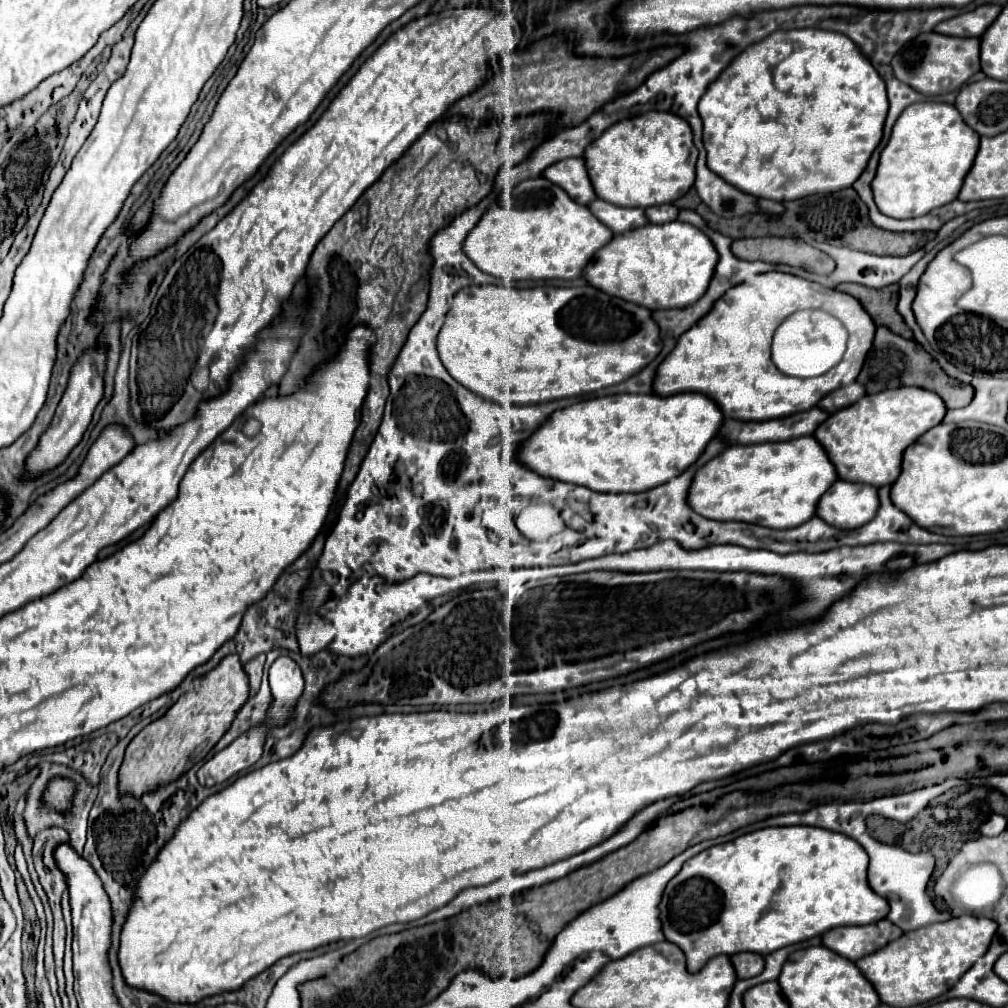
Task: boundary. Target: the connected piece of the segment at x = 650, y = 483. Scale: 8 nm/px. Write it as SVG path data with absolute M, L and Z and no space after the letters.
M683 392L669 398L657 394L615 394L603 398L589 398L555 410L537 432L527 438L517 452L517 462L537 472L539 476L585 486L595 492L645 492L669 482L691 466L709 440L717 436L723 414L705 394Z

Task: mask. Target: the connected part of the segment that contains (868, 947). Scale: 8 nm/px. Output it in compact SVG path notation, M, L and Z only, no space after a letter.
M887 918L865 924L865 926L839 926L823 934L821 942L829 950L849 958L859 960L861 956L873 954L891 940L899 938L903 932L895 924L891 924Z

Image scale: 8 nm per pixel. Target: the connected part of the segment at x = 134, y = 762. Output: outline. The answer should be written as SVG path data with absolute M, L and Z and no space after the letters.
M225 656L217 668L191 682L181 698L149 726L145 726L127 746L125 762L119 770L121 792L131 792L141 796L143 792L155 790L169 780L177 780L193 764L203 760L207 752L219 742L219 738L229 730L237 712L249 698L249 678L243 670L239 656Z

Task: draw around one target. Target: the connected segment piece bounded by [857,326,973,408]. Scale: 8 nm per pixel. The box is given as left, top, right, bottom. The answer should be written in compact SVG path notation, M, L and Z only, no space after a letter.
M885 326L877 328L873 346L865 358L865 364L859 372L859 376L857 376L857 382L865 384L867 394L877 394L881 390L899 388L899 386L925 388L925 390L935 392L937 396L941 396L941 392L943 392L941 398L947 408L963 408L965 404L969 404L973 400L973 388L969 384L963 384L963 382L947 376L939 368L939 364L927 352L923 352L923 348L915 340L905 340L905 338L893 334Z

